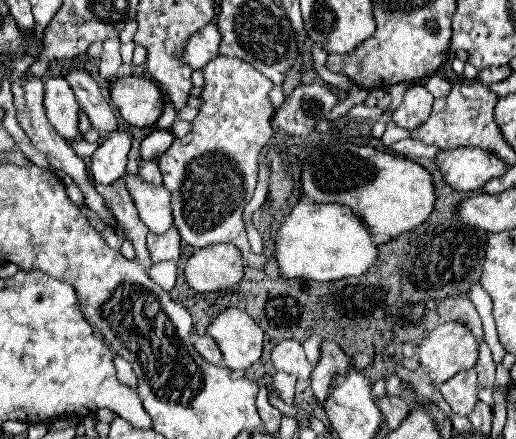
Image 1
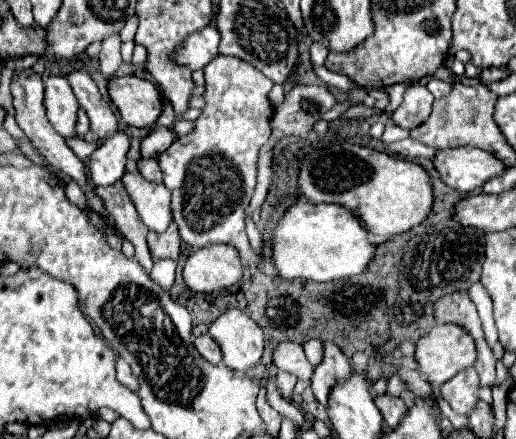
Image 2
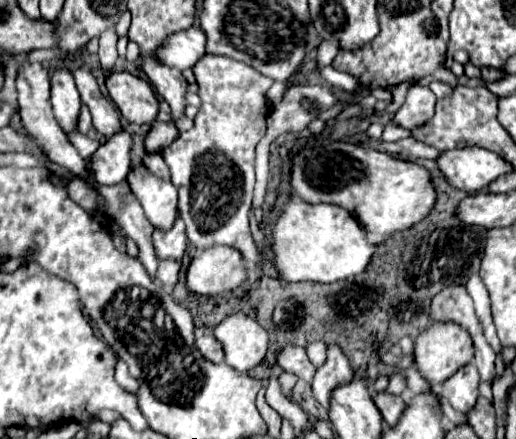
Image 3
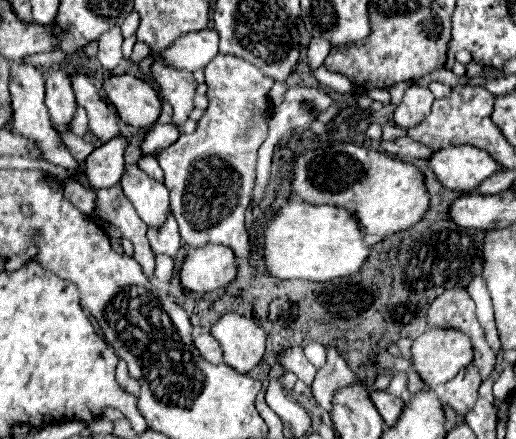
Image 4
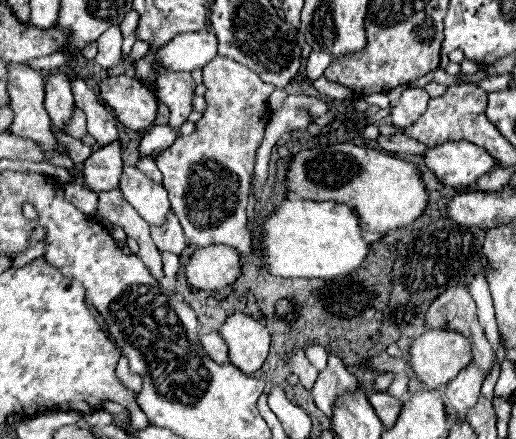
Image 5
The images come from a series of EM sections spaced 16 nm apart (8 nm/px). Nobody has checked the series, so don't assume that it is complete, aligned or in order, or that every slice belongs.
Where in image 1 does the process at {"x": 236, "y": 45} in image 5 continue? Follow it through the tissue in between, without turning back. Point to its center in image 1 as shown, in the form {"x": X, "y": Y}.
{"x": 256, "y": 31}

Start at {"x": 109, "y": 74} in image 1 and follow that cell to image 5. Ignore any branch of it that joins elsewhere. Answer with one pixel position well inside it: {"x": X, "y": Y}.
{"x": 110, "y": 47}

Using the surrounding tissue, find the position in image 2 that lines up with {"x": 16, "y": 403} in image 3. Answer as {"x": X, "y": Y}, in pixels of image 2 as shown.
{"x": 19, "y": 400}

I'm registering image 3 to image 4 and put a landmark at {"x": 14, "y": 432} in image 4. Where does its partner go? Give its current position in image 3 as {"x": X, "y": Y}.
{"x": 11, "y": 435}

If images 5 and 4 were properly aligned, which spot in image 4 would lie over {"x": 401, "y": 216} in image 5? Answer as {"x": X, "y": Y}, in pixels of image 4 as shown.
{"x": 400, "y": 220}

